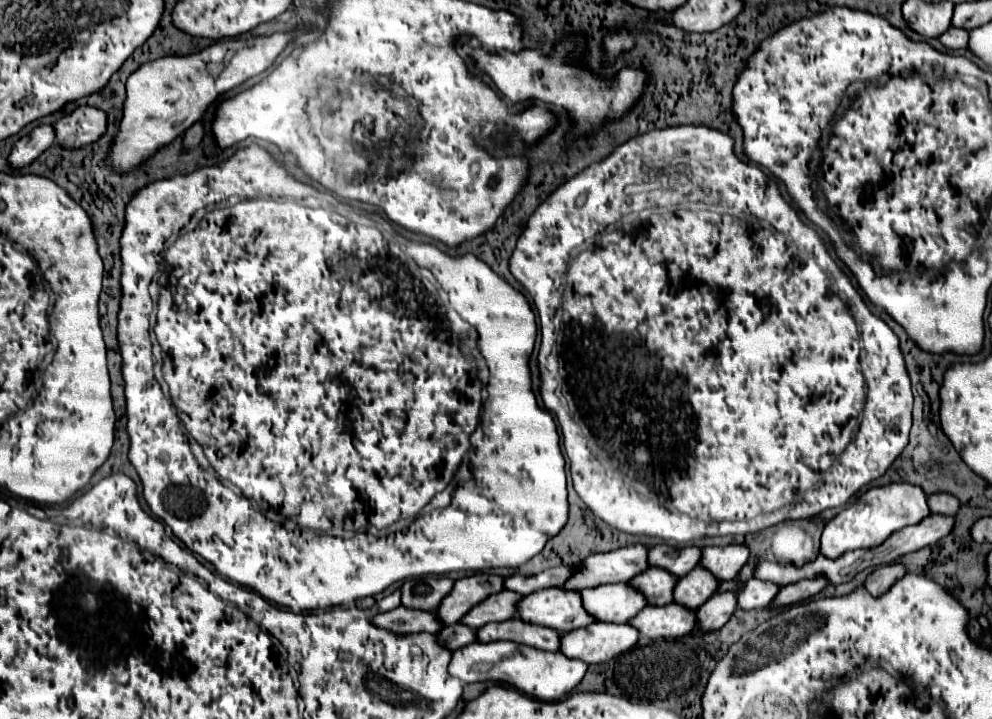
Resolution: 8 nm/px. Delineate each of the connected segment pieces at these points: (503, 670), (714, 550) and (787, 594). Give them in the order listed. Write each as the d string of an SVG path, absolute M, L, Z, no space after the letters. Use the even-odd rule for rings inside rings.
M494 641L494 643L472 643L464 649L452 653L448 671L464 683L508 683L518 691L524 691L540 701L558 701L566 697L586 675L588 665L578 659L570 659L562 653L548 653L544 649L532 649L528 645L516 645L514 641Z
M732 543L724 547L704 547L702 553L704 557L700 565L712 571L720 581L730 581L732 577L736 577L750 557L750 551L744 543Z
M816 575L812 579L800 579L796 583L790 583L790 585L782 587L780 593L776 595L776 599L772 601L772 605L780 607L780 605L800 603L804 599L810 599L810 597L818 595L826 585L828 585L828 577L824 577L824 575Z

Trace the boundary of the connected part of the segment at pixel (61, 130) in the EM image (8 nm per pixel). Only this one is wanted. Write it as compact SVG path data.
M78 107L56 121L56 143L64 149L78 149L98 141L108 129L108 115L96 107Z

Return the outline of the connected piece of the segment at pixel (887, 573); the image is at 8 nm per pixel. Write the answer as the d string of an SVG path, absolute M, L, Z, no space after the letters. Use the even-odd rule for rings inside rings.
M892 563L892 565L882 565L876 567L876 571L872 571L866 577L866 589L870 589L872 595L880 595L884 593L896 579L906 575L906 565L904 563Z

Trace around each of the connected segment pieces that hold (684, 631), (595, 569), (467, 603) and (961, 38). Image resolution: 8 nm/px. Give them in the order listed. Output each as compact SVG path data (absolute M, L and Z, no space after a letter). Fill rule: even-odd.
M668 603L668 605L648 605L640 611L630 625L636 625L640 629L640 635L650 639L662 639L662 637L684 637L698 629L698 613L696 609L684 607L680 603Z
M634 543L608 553L596 553L584 559L584 573L580 573L572 585L566 585L566 589L582 591L584 587L602 583L628 583L648 569L648 553L650 547L642 543Z
M476 573L464 579L458 579L452 593L444 597L436 615L444 625L454 625L460 621L472 607L482 603L486 597L504 591L504 577L490 573Z
M950 27L940 37L944 47L948 47L948 49L962 49L962 47L966 47L968 39L970 39L970 31L968 29L960 29L960 27Z

